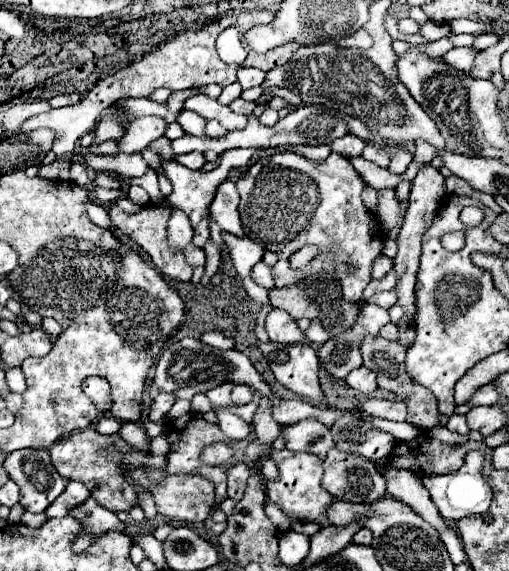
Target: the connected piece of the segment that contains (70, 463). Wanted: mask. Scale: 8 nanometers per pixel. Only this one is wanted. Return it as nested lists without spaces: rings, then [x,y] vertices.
[[[87,428],[87,430],[81,430],[77,434],[71,434],[63,440],[59,440],[53,448],[51,448],[51,462],[53,466],[57,468],[57,472],[67,478],[67,480],[77,480],[77,482],[83,482],[85,486],[93,486],[97,484],[97,492],[93,494],[97,498],[97,502],[111,510],[111,512],[129,512],[133,506],[139,504],[139,496],[135,492],[135,486],[129,484],[129,476],[123,474],[121,466],[119,466],[119,460],[117,458],[103,458],[97,454],[97,448],[103,446],[103,444],[115,444],[119,446],[119,452],[125,456],[131,452],[131,446],[119,436],[119,434],[113,434],[113,436],[103,436],[99,434],[97,430],[93,428]]]

